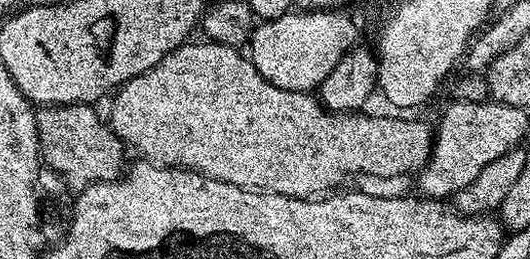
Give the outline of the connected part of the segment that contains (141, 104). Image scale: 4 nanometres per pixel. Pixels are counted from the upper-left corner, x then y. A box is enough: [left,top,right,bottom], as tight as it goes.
[110,40,434,199]

